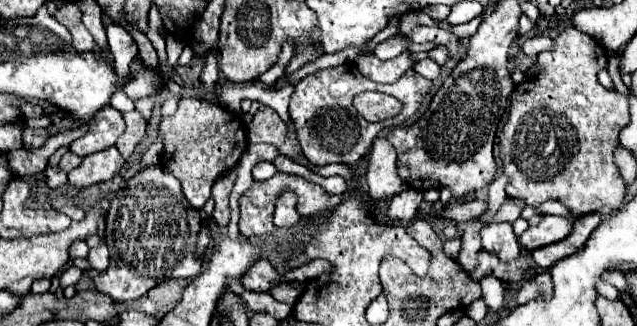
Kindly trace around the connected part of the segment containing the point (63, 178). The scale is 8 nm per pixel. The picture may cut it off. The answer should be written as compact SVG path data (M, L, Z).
M57 166L47 167L43 174L45 182L51 189L57 189L57 187L61 187L61 185L67 183L67 173L61 171Z

